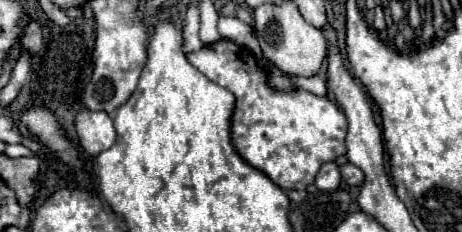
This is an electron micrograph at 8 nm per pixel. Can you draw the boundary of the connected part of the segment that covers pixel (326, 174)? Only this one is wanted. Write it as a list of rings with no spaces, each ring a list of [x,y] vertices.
[[[322,166],[315,178],[315,186],[323,192],[331,192],[335,188],[339,188],[341,176],[339,176],[339,168],[337,166]]]

